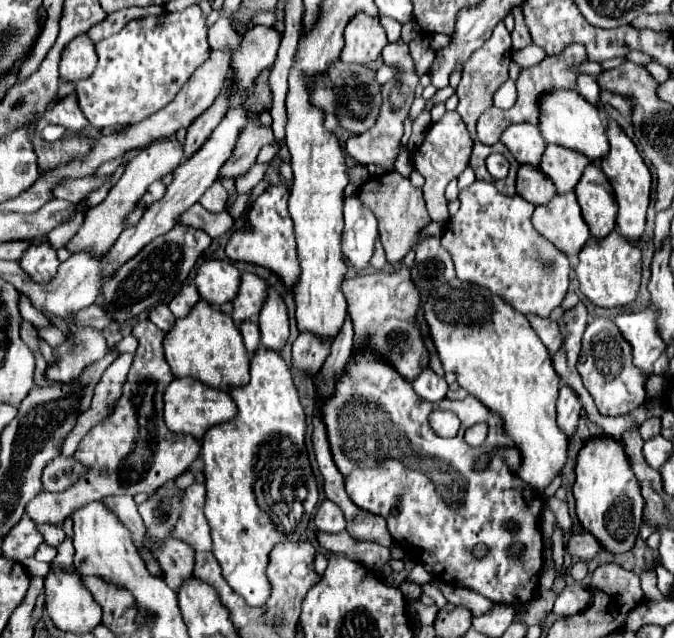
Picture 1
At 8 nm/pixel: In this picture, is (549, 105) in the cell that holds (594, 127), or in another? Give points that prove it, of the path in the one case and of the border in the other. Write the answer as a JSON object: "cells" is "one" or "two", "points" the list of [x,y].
{"cells":"one","points":[[572,122]]}

